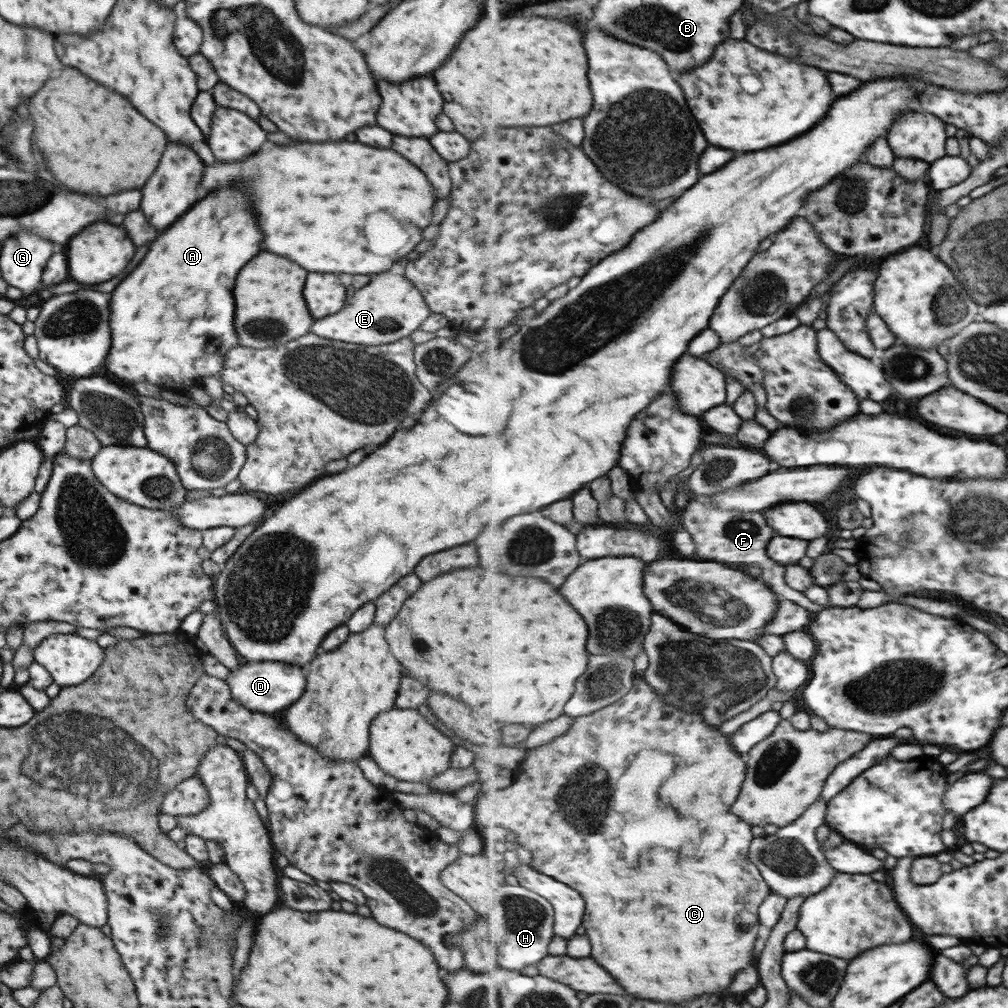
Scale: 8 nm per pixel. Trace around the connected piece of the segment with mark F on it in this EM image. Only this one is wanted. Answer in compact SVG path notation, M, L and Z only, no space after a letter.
M690 500L690 502L691 504L687 506L687 510L683 514L683 524L693 534L693 540L697 544L697 556L707 558L707 560L717 560L723 564L757 564L759 568L763 568L763 580L771 582L771 586L775 586L777 594L781 594L787 600L797 602L812 615L830 606L829 602L827 605L815 604L805 596L804 592L797 592L785 584L785 566L781 566L779 562L771 560L767 556L767 546L769 546L771 538L775 536L775 530L771 526L767 526L767 520L765 520L765 516L761 516L761 512L739 512L739 516L737 516L735 512L721 510L716 506L713 508L709 504L701 504L699 500Z

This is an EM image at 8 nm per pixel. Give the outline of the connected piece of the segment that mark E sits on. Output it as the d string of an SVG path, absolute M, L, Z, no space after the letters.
M383 272L371 276L368 284L355 290L343 304L343 310L329 314L327 318L315 320L311 324L311 332L319 338L338 342L363 346L387 345L397 342L400 338L409 337L430 313L420 292L413 288L404 276Z

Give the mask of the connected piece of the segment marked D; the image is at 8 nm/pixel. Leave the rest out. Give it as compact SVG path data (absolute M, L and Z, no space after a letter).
M242 662L239 668L229 671L225 682L229 687L231 700L251 712L271 714L284 711L303 695L305 678L301 674L301 668L297 666L289 666L283 662Z

